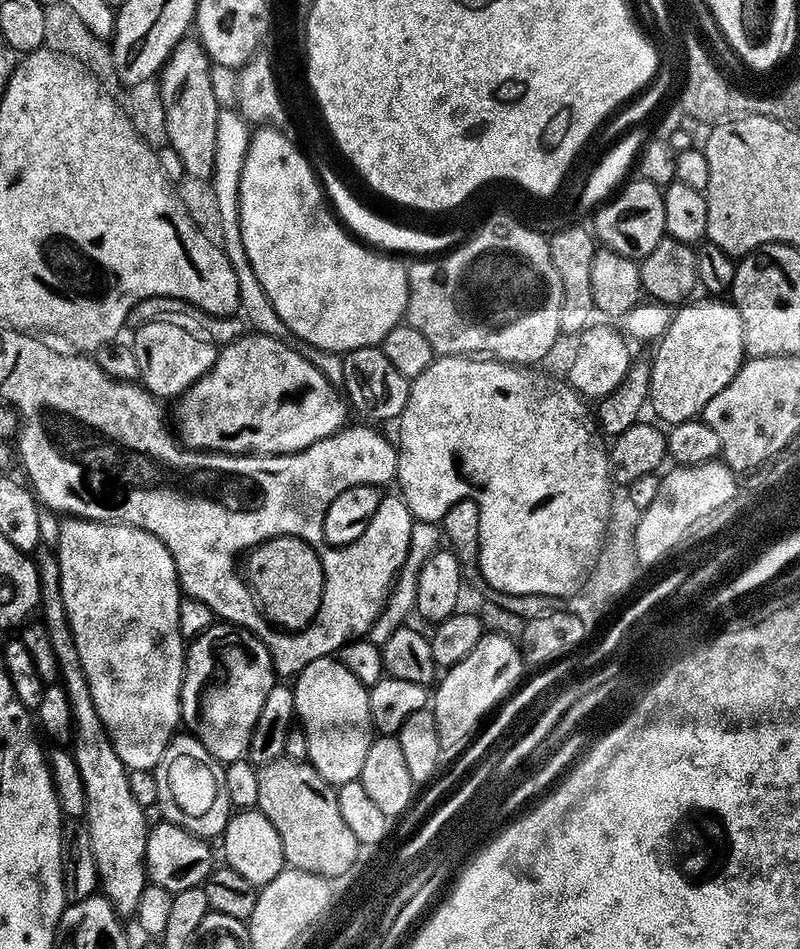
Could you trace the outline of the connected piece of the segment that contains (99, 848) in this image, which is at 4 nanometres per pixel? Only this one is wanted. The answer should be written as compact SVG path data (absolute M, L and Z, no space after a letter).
M67 616L64 620L52 622L48 633L50 643L54 645L54 654L60 663L62 687L66 690L70 706L74 710L74 755L88 795L86 823L90 830L90 842L94 846L96 871L100 874L102 892L121 918L132 918L137 915L135 912L139 910L144 895L148 888L150 889L147 866L149 813L138 804L131 793L128 767L124 765L122 758L118 758L118 750L114 750L112 740L94 706L90 682L82 670L78 642L74 642L70 618Z

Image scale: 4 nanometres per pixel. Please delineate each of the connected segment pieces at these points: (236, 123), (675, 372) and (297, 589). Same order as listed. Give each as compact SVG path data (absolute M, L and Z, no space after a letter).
M221 111L218 118L218 154L216 155L216 169L210 181L212 192L216 195L216 216L220 219L220 249L230 258L230 266L234 266L234 274L238 274L238 290L240 291L240 307L247 323L252 324L257 333L262 336L289 335L286 322L278 318L278 310L274 310L274 302L270 302L270 294L266 294L266 286L258 282L258 274L254 274L254 266L250 262L250 254L246 254L246 242L242 238L242 222L240 221L240 179L244 163L250 150L254 132L247 120L239 111Z
M720 298L697 299L695 302L688 302L673 315L672 324L663 340L659 341L656 352L656 360L651 361L652 366L652 390L650 393L651 411L656 411L657 421L665 420L668 426L675 426L703 417L706 406L734 382L741 368L746 363L744 350L744 323L742 314L736 309L735 303L723 304Z
M276 539L276 543L252 556L252 584L264 600L264 619L269 625L288 634L305 632L315 622L324 597L326 578L320 552L305 540Z

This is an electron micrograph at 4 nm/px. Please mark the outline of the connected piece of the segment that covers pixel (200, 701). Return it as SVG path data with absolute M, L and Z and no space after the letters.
M216 622L213 628L208 628L196 641L186 648L186 663L184 666L184 685L180 699L180 714L182 724L191 735L195 736L215 760L225 766L238 763L249 755L252 735L258 726L266 698L278 684L278 673L272 663L272 655L267 643L250 630L240 628L237 624Z

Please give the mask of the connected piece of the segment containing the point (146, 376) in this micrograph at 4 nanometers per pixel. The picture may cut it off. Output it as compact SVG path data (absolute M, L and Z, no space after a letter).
M167 319L155 320L134 332L134 351L140 367L139 379L143 387L164 402L175 401L189 392L216 365L217 345L211 339L203 340L202 337L187 332L180 324L183 323L169 322Z

